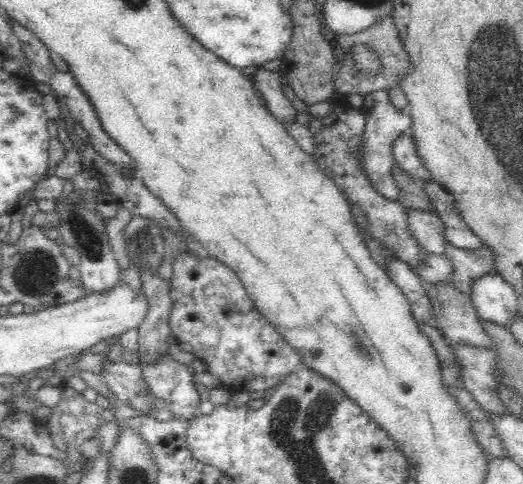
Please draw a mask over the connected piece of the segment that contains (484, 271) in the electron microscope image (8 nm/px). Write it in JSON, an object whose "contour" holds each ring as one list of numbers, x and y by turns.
{"contour":[[452,244,446,245,446,257,454,264,453,286,464,295,472,294,476,279,484,275,496,274,496,252,490,246,470,251,458,249]]}

